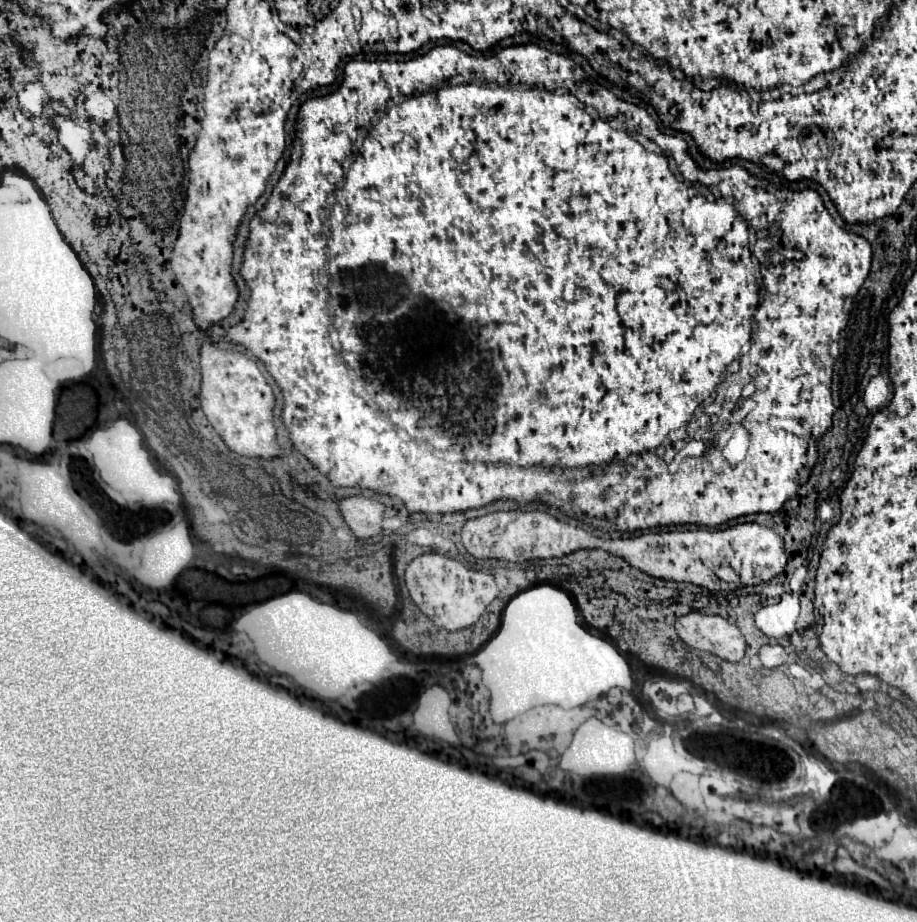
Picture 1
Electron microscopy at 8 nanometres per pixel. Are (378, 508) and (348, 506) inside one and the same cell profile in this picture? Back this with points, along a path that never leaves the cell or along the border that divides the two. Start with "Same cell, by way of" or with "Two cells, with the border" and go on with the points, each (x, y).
Same cell, by way of (363, 506)

